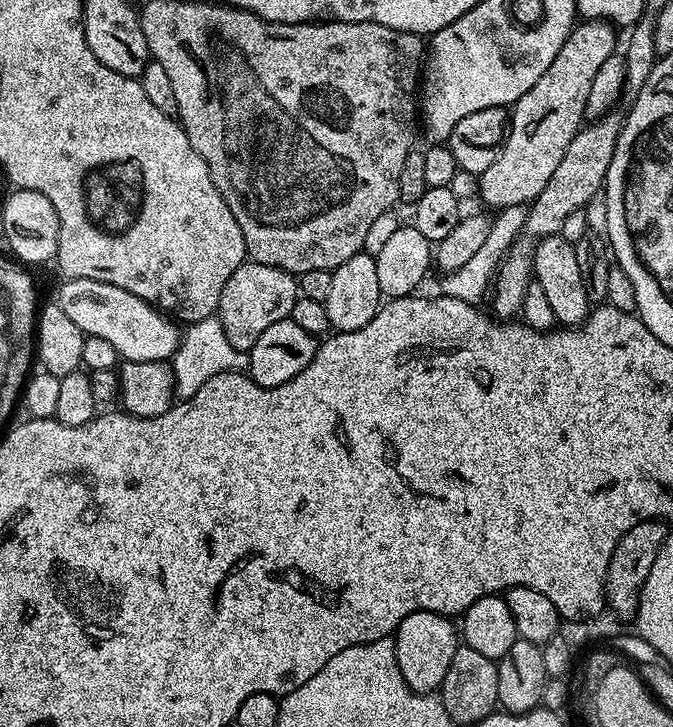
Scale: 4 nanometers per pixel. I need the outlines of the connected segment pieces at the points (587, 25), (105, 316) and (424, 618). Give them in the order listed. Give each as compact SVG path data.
M584 20L577 23L562 43L562 48L555 55L554 62L550 63L546 72L542 74L542 78L531 86L528 93L522 94L515 104L511 105L506 142L498 158L494 158L494 162L490 162L490 166L486 166L486 170L478 176L480 196L490 207L503 210L527 206L534 198L538 198L538 194L542 194L558 162L562 162L562 154L566 154L566 146L570 146L574 134L579 132L585 123L586 97L590 94L590 86L599 68L605 64L606 58L617 55L616 32L617 29L606 20Z
M67 279L62 283L56 296L62 310L85 335L103 338L114 346L123 361L166 362L177 352L182 335L179 325L144 299L94 279Z
M419 611L410 614L396 627L398 670L402 670L402 678L406 678L410 690L432 694L439 689L458 647L458 628L452 624L455 623L449 617L439 616L437 612Z

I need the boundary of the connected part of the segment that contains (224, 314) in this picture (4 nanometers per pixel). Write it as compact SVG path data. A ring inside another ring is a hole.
M251 262L238 266L238 270L234 270L234 274L230 274L230 282L226 282L226 287L222 289L222 298L218 309L218 319L222 322L222 330L226 330L226 338L230 338L230 346L237 348L241 354L251 352L254 342L258 342L258 338L270 326L274 326L274 322L282 322L291 317L297 295L298 280L291 272Z

